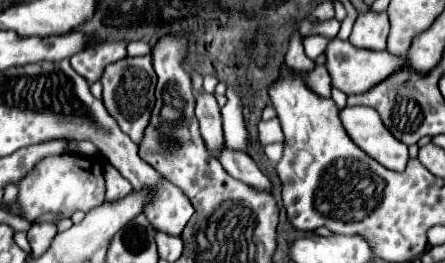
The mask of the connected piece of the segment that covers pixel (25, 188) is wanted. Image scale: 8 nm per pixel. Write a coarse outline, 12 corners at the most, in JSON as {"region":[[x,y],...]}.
{"region":[[98,157],[40,161],[20,187],[22,217],[70,217],[104,201]]}

